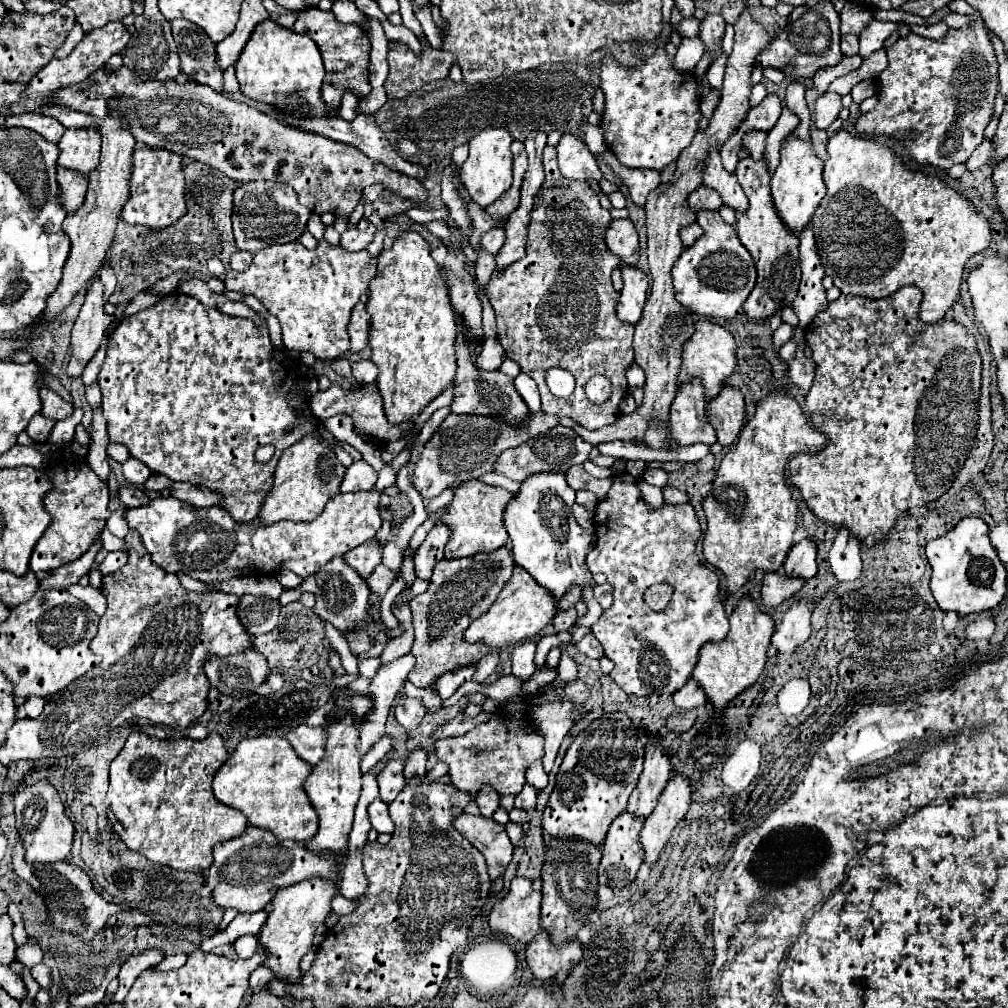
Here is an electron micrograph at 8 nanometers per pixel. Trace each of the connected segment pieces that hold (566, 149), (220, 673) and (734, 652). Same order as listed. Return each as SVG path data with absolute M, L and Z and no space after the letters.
M564 133L556 149L558 149L558 165L566 179L598 179L598 181L602 179L594 155L576 135Z
M254 649L226 657L210 655L204 663L204 673L212 687L230 697L254 699L256 687L266 681L266 657Z
M744 595L730 615L728 635L722 641L702 645L692 677L700 683L700 687L706 691L706 697L716 709L724 709L740 691L744 691L760 677L766 663L766 649L770 645L772 629L774 619L768 613L760 611L758 603L750 595Z

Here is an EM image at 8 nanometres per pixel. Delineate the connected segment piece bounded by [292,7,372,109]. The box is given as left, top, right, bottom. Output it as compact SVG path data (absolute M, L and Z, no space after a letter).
M308 7L300 11L294 27L296 33L306 33L312 37L322 53L326 77L322 83L322 101L326 101L328 109L338 109L342 103L342 95L352 91L358 99L364 99L372 87L368 81L368 59L370 59L370 41L366 33L356 23L340 23L332 11L322 11L318 7Z

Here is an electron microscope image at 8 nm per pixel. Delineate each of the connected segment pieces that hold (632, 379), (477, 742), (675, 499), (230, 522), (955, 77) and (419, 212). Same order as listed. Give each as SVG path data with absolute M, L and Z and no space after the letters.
M634 363L630 369L628 369L628 383L630 383L630 389L634 391L634 389L642 389L644 387L644 381L646 381L646 375L644 375L644 371Z
M496 709L488 723L482 723L470 733L436 741L436 755L440 761L448 763L452 785L470 791L472 797L482 783L492 785L498 793L516 795L526 783L524 769L544 755L544 739L536 729L528 725L528 721L530 717L526 711L514 715L508 709Z
M666 485L663 489L663 497L666 503L676 505L688 502L688 496L679 489Z
M378 491L338 493L334 495L316 521L278 521L264 525L258 519L250 523L236 523L232 515L214 505L198 509L176 497L156 497L148 505L126 509L124 519L136 531L152 555L152 561L168 573L186 573L198 581L226 581L240 575L274 575L282 569L294 571L308 579L332 557L344 555L348 549L370 541L382 525L378 513Z
M970 17L974 21L972 27L964 27L964 29L950 29L946 37L938 39L938 41L932 41L932 39L924 39L916 33L910 33L908 37L900 37L892 47L886 49L886 55L888 55L888 67L878 75L878 107L870 113L862 113L858 123L856 123L856 129L860 133L882 133L882 135L894 135L898 139L904 139L906 143L906 149L910 153L910 157L914 157L918 163L928 163L928 165L934 165L934 167L940 167L940 169L950 169L952 165L956 163L966 163L968 157L972 155L972 151L984 141L984 129L994 113L994 95L998 91L998 63L996 63L996 55L994 55L994 49L988 41L988 35L986 35L986 29L984 29L984 23L982 19L976 19L976 17Z
M408 209L406 215L410 215L414 221L418 223L428 223L428 221L434 221L436 219L436 211L426 211L426 209Z

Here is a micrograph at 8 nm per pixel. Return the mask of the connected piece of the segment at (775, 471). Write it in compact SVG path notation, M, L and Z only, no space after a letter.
M780 389L778 393L768 393L762 401L756 403L754 415L748 417L738 441L722 459L716 479L712 481L710 495L702 501L708 519L708 529L704 537L704 557L710 565L714 565L726 575L730 593L736 593L756 569L778 571L782 567L786 553L794 543L794 531L798 527L798 505L794 503L790 487L786 487L784 467L790 455L800 451L814 451L822 445L824 435L808 425L798 401L786 389Z

